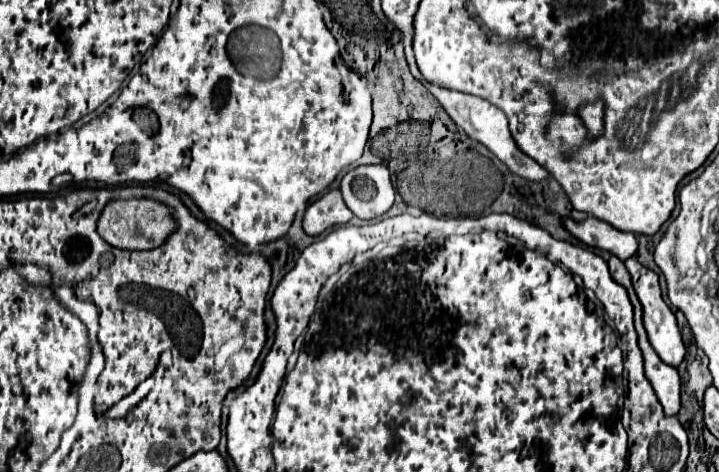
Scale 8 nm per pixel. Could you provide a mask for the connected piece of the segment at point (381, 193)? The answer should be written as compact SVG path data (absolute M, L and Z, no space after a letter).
M360 165L348 171L340 185L346 207L362 221L382 217L392 205L396 191L384 165Z

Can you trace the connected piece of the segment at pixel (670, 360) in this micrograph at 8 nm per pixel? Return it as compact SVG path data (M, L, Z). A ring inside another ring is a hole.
M630 257L626 261L626 269L630 271L632 275L632 283L634 283L634 289L636 289L636 295L642 303L642 309L644 309L644 327L646 327L646 333L648 333L648 339L652 343L652 347L656 349L656 353L660 355L660 359L672 367L678 367L680 361L684 359L686 355L686 345L680 337L680 329L676 325L676 317L674 313L670 311L670 307L664 303L662 299L662 293L660 293L660 285L658 285L658 275L646 267L642 267L634 257Z

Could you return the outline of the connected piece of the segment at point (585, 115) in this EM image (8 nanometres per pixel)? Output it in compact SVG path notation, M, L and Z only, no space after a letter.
M602 99L582 105L578 109L578 117L584 121L584 127L588 129L588 139L596 139L604 133L604 101Z

